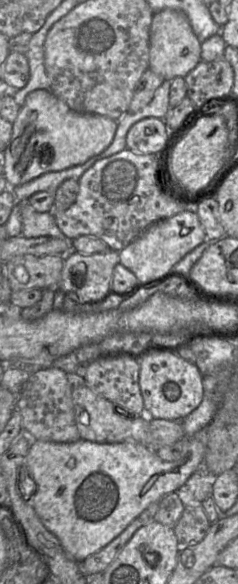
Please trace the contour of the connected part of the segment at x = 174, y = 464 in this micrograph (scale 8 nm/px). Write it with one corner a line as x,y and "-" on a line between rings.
205,428
193,436
185,437
182,455
175,461
164,461
152,447
135,441
98,443
81,438
75,442
60,443
32,440
25,456
25,463
33,475
30,482
36,484
32,506
44,526
58,538
66,553
81,563
119,536
151,504
178,491
194,472
203,469
205,451

